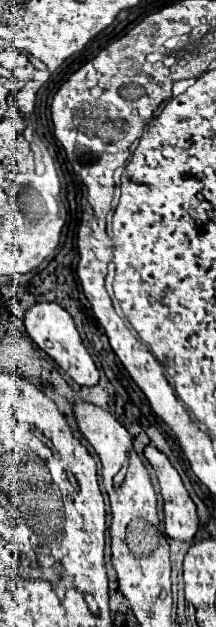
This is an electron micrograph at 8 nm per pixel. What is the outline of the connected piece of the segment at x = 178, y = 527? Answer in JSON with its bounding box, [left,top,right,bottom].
[143,445,199,541]

